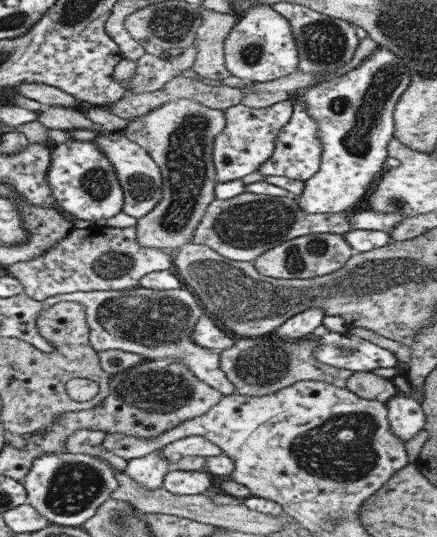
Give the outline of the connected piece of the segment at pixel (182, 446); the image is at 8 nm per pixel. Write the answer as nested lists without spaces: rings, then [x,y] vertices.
[[[202,436],[180,438],[163,446],[159,451],[171,464],[179,462],[186,456],[215,457],[224,454],[219,446]]]

